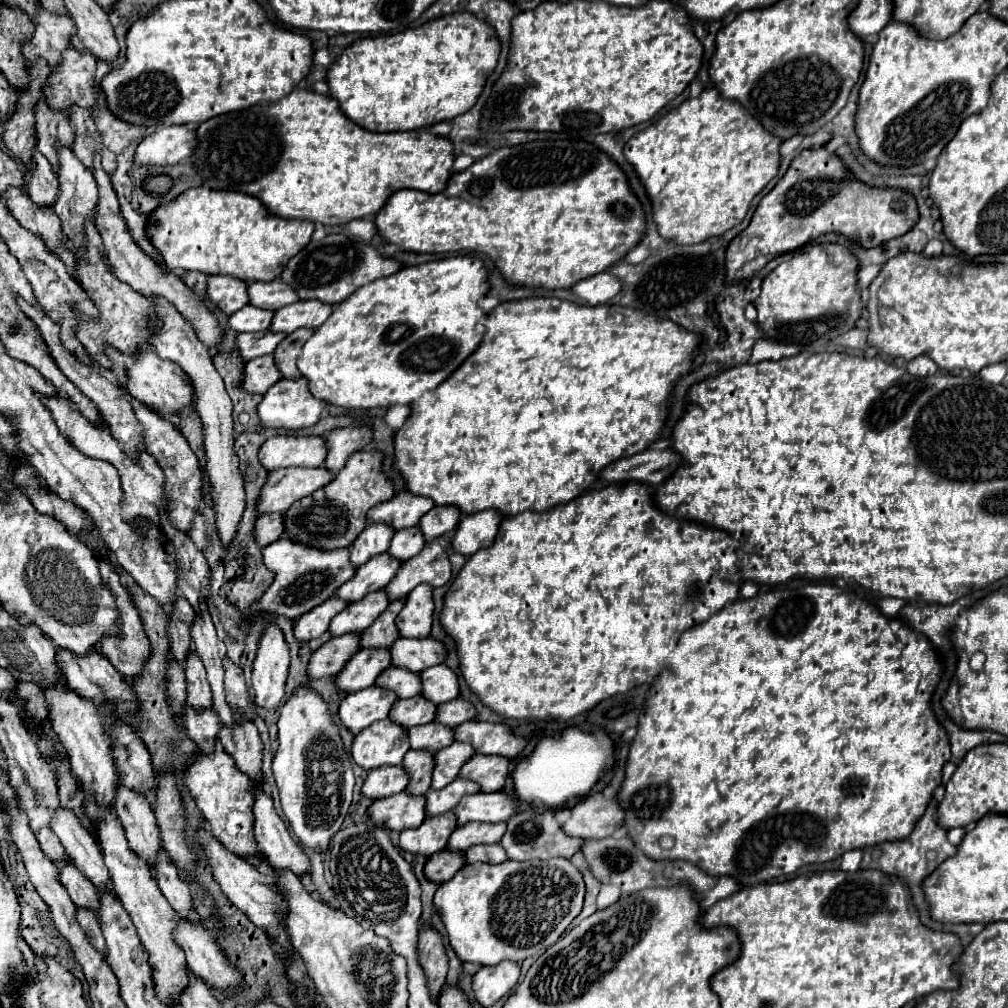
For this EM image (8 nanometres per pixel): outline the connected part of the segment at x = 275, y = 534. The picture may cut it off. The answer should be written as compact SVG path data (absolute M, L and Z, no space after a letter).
M268 513L268 515L262 515L256 519L252 535L254 535L254 541L258 543L258 547L266 547L280 537L282 529L284 529L284 525L280 521L280 513Z

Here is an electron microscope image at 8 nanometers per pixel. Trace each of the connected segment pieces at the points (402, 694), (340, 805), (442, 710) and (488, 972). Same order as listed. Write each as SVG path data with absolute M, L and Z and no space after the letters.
M390 667L386 671L382 671L374 683L376 687L394 691L398 695L398 699L406 699L406 697L414 697L420 693L420 679L416 673L410 673L406 669L400 667Z
M300 687L280 707L278 719L278 751L272 771L280 791L284 815L290 821L300 845L312 851L326 851L330 837L342 827L352 803L354 773L350 753L340 739L340 727L328 715L328 707L316 691Z
M452 699L452 701L448 701L448 703L442 703L442 705L438 705L436 707L436 717L434 717L434 721L436 723L442 723L442 725L446 725L446 727L456 727L456 725L460 725L460 723L464 723L464 721L470 721L470 719L474 719L474 707L472 707L472 703L468 703L468 701L464 701L464 699Z
M504 961L494 967L482 967L472 977L472 991L476 1001L482 1007L494 1005L518 983L518 977L520 977L520 965L512 961Z

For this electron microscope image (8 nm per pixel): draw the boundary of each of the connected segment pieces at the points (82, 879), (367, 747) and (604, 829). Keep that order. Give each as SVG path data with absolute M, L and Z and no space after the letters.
M68 857L64 861L64 865L66 867L62 867L58 873L60 873L60 881L66 887L74 905L92 905L96 909L96 893L94 893L94 885L90 883L90 879L76 869L74 859Z
M382 719L354 737L352 759L358 767L370 771L382 765L400 765L408 749L406 731L390 719Z
M590 795L572 807L572 817L562 825L564 833L582 841L604 839L622 827L624 811L616 805L616 799L604 799L602 795Z

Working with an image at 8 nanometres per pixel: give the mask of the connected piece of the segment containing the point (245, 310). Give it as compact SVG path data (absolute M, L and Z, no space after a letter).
M246 305L228 317L228 325L236 333L256 333L256 331L266 331L270 319L272 319L272 311Z

